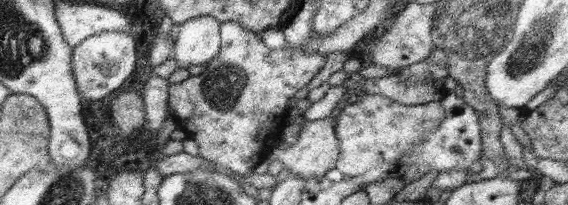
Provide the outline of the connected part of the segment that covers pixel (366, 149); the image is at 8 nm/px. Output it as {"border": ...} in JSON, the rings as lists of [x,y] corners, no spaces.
{"border":[[[377,94],[353,98],[336,112],[335,136],[339,152],[334,168],[350,177],[359,176],[375,165],[395,164],[403,152],[408,152],[410,144],[420,142],[445,116],[440,101],[405,106]]]}

